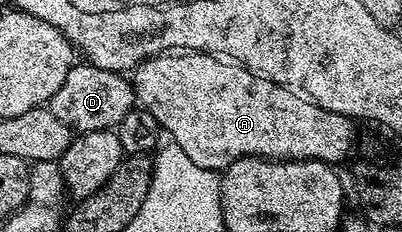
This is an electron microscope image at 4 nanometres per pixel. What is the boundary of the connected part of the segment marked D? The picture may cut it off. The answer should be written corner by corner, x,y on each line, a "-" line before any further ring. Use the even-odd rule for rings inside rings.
79,62
69,70
57,94
53,94
49,107
53,114
57,114
57,118
61,118
61,122
65,122
76,133
81,133
118,129
121,118
129,114
135,103
133,84
126,75

